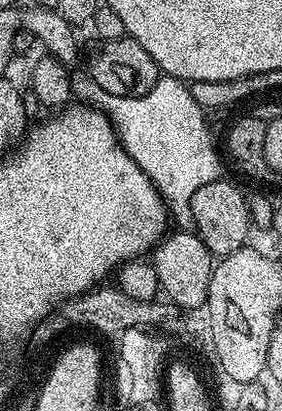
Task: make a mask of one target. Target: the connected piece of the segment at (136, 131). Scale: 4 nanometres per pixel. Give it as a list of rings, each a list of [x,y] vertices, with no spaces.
[[[163,75],[147,95],[135,97],[115,96],[97,86],[86,86],[80,100],[96,104],[108,117],[119,142],[166,200],[172,224],[180,232],[194,232],[190,200],[200,187],[220,180],[223,167],[213,145],[206,112],[196,103],[189,85],[177,77]]]

